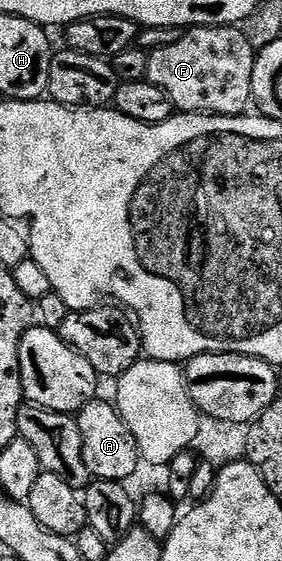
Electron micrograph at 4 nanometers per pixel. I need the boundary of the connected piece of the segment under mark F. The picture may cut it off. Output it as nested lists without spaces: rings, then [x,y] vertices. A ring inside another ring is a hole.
[[[241,26],[191,27],[183,30],[180,41],[149,52],[145,82],[156,85],[172,101],[172,105],[187,115],[241,115],[252,103],[252,69],[256,52],[248,45]]]

